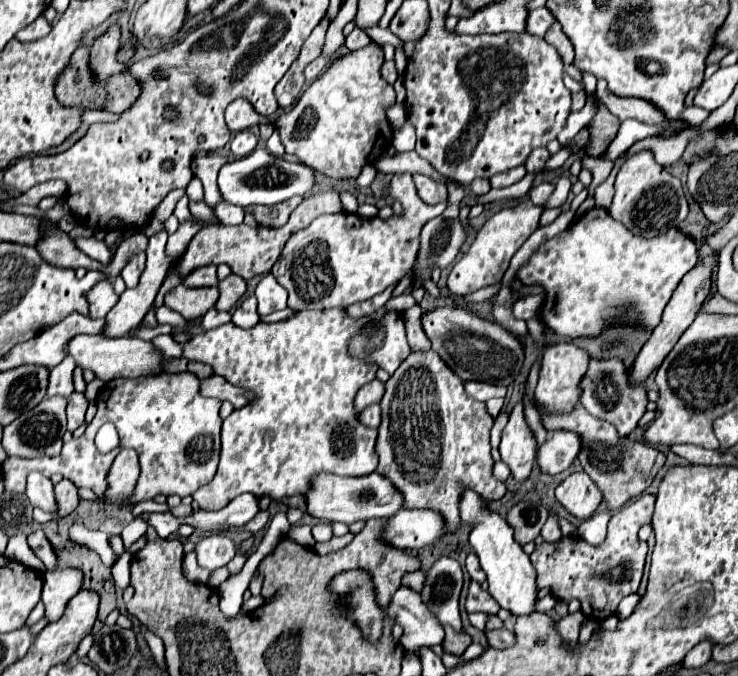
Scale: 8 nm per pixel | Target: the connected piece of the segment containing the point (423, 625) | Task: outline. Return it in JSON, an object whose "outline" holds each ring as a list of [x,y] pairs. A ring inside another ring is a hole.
{"outline":[[[403,586],[393,596],[393,602],[387,608],[389,616],[403,626],[401,646],[407,650],[417,650],[417,646],[441,646],[445,632],[437,618],[423,604],[421,596],[409,586]]]}

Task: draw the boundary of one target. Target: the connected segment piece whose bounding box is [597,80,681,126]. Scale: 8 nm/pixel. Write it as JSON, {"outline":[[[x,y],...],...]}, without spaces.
{"outline":[[[597,80],[597,96],[609,108],[609,112],[615,114],[621,122],[627,120],[627,118],[635,118],[635,120],[647,122],[647,124],[665,124],[665,122],[669,122],[671,126],[681,124],[679,120],[667,120],[655,106],[649,106],[645,100],[615,96],[607,88],[605,80]]]}

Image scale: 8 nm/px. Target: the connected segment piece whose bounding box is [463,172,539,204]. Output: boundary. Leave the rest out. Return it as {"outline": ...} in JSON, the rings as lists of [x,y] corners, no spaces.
{"outline":[[[527,172],[527,174],[525,174],[525,178],[523,178],[521,182],[513,184],[513,186],[509,186],[509,188],[491,188],[491,190],[483,196],[475,196],[475,194],[471,192],[469,185],[464,184],[463,189],[465,190],[466,196],[474,198],[477,202],[482,204],[497,200],[521,199],[527,196],[529,188],[533,186],[533,180],[535,180],[535,176],[537,176],[537,174],[539,174],[539,172],[533,172],[533,174],[531,174],[531,172]]]}

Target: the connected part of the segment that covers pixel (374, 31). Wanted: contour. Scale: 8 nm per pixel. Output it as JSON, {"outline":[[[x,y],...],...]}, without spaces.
{"outline":[[[377,26],[367,29],[365,33],[378,44],[382,45],[384,44],[384,40],[386,40],[388,44],[391,44],[394,47],[403,47],[403,42],[397,38],[397,36],[395,36],[388,28],[383,29]]]}

